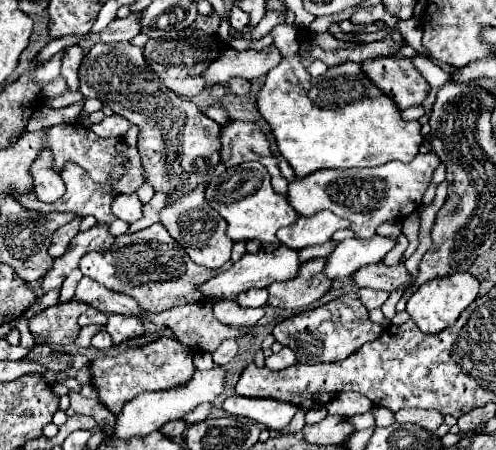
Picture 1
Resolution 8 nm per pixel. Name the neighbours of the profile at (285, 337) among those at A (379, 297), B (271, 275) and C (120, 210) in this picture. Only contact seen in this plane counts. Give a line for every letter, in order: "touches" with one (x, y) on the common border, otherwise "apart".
A: touches (362, 302)
B: apart
C: apart

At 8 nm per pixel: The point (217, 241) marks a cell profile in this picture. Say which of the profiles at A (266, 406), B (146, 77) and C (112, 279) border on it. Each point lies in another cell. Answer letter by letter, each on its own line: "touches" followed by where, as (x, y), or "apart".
A: apart
B: touches (187, 192)
C: touches (187, 252)

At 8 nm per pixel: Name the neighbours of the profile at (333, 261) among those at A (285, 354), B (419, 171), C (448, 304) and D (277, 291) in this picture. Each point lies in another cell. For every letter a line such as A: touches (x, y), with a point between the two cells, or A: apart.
A: apart
B: touches (365, 238)
C: apart
D: touches (324, 271)

